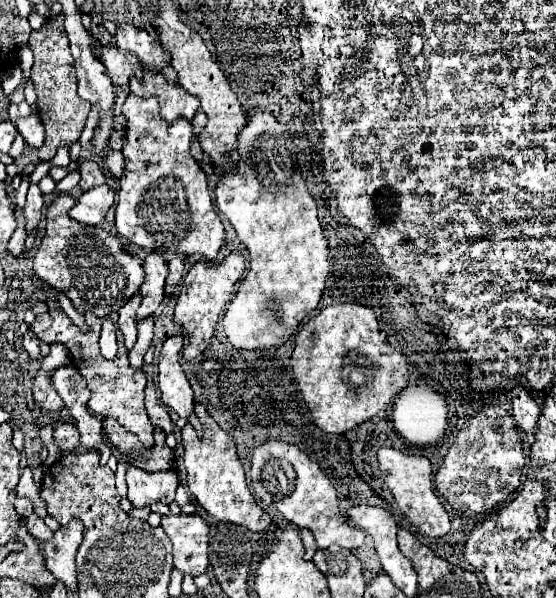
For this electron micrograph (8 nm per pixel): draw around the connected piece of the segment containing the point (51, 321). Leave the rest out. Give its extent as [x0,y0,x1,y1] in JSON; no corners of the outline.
[31,312,153,448]

